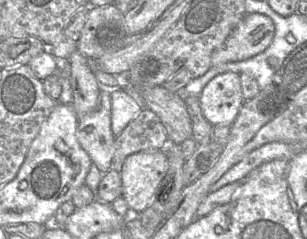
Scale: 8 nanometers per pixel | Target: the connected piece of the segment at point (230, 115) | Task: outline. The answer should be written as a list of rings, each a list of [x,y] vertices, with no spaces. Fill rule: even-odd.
[[[225,72],[215,76],[199,99],[204,117],[213,126],[231,126],[244,104],[240,74]]]

